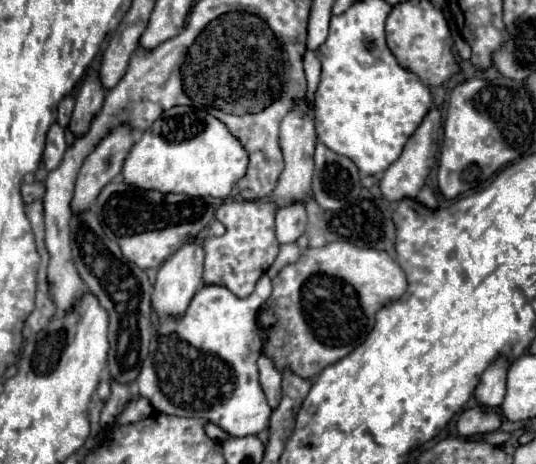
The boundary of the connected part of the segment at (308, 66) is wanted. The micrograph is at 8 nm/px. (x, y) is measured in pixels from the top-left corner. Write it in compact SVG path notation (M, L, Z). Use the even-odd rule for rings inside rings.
M311 50L305 52L303 66L305 66L305 74L307 74L307 100L313 104L313 94L319 84L319 72L321 72L321 64L319 64L319 58L315 56L315 52L311 52Z

